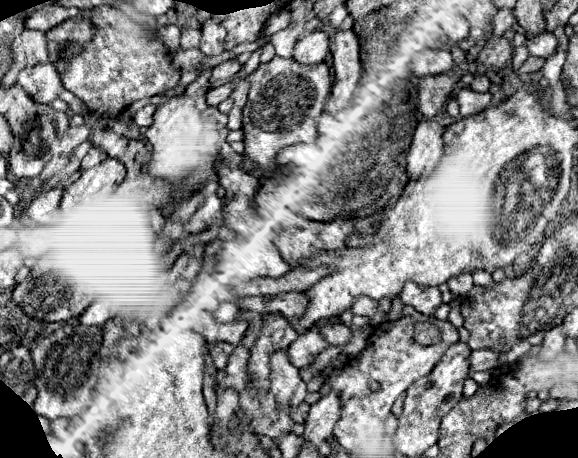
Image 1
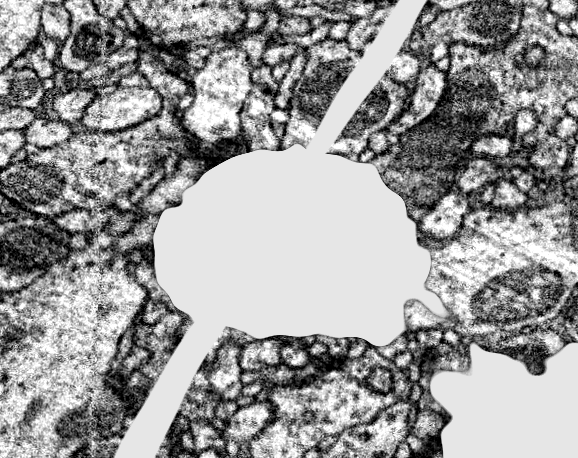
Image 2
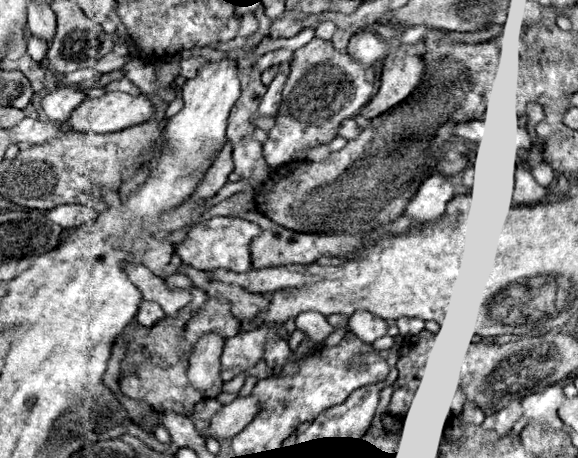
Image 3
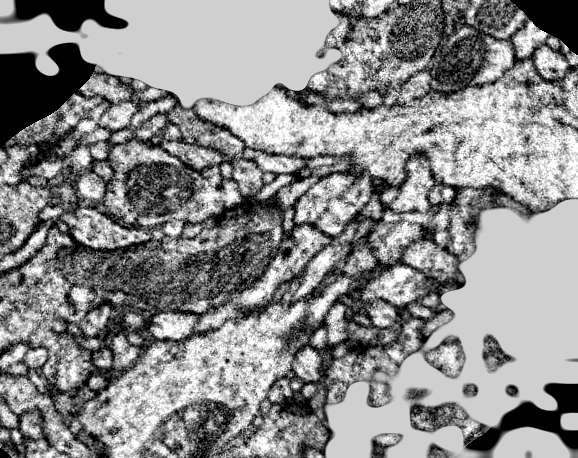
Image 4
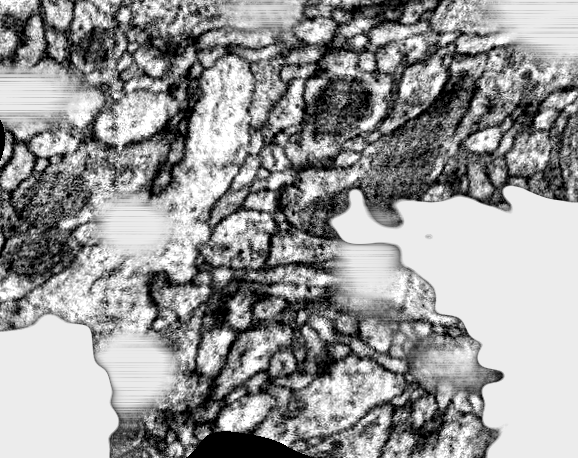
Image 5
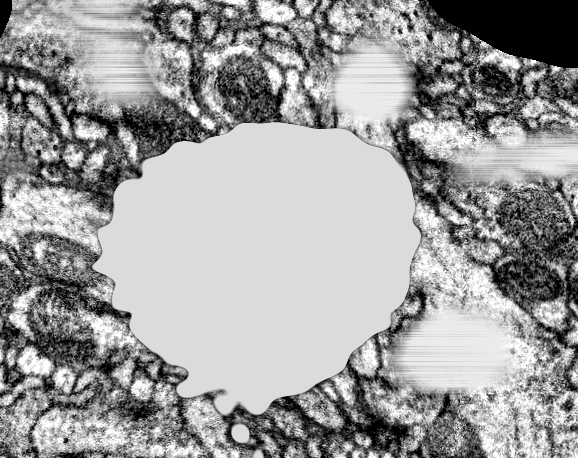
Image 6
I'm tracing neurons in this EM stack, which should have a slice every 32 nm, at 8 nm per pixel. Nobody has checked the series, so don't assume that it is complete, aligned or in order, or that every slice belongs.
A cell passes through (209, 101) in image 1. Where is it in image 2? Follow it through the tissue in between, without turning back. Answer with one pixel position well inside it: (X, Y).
(275, 55)

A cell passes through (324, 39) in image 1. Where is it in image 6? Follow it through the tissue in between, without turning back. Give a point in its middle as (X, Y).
(206, 25)

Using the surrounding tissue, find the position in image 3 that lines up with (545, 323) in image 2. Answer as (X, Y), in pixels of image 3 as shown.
(555, 329)

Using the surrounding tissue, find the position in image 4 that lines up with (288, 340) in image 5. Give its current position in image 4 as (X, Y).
(366, 305)

